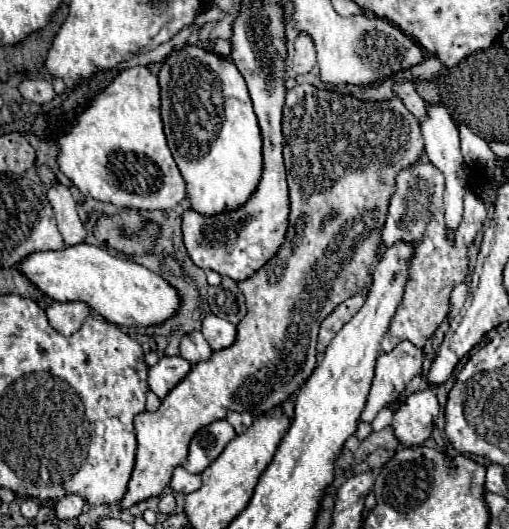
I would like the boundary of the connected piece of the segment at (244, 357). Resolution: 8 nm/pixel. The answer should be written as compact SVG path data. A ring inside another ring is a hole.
M318 89L318 99L286 99L282 131L290 189L286 239L264 267L260 267L252 277L238 281L238 287L246 297L248 313L236 327L236 341L230 347L214 351L208 361L194 363L190 373L164 397L156 413L136 415L136 467L128 483L128 491L120 501L122 507L132 507L138 501L162 493L172 479L172 471L180 463L186 463L190 439L198 429L224 419L228 411L248 411L250 415L264 413L274 405L284 403L298 385L312 375L316 367L316 337L320 321L324 321L336 305L370 283L368 271L374 267L372 263L378 257L378 237L388 211L388 199L392 197L394 175L400 167L416 163L424 149L418 119L396 97L386 101L362 101L340 91Z

